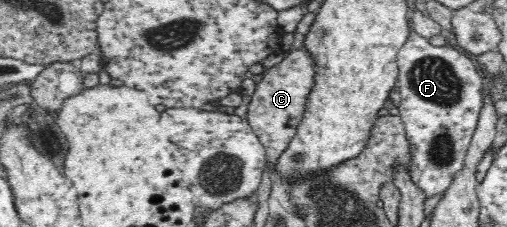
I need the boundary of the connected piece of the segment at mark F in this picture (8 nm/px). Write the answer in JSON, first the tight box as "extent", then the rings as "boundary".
{"extent":[397,28,485,197],"boundary":[[[413,28],[397,55],[401,116],[410,141],[408,174],[425,197],[443,193],[463,167],[467,148],[475,131],[485,93],[481,70],[475,61],[451,41],[435,47]]]}

